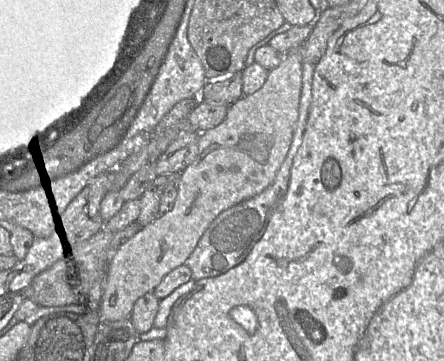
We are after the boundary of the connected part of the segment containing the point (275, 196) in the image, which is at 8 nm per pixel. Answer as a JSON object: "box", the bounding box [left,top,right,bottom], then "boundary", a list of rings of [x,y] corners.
{"box":[185,62,315,281],"boundary":[[[302,62],[302,88],[299,102],[299,116],[296,122],[293,139],[287,156],[279,168],[272,184],[261,193],[244,200],[220,213],[209,225],[200,238],[194,251],[185,261],[195,281],[219,276],[240,264],[248,255],[253,245],[268,224],[272,212],[279,205],[287,192],[293,159],[301,146],[305,131],[309,107],[312,100],[312,83],[315,64]]]}

